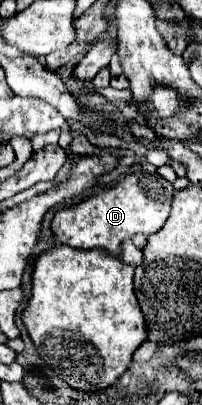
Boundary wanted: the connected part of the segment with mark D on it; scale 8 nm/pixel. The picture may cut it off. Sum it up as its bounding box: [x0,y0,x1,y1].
[52,171,172,257]

